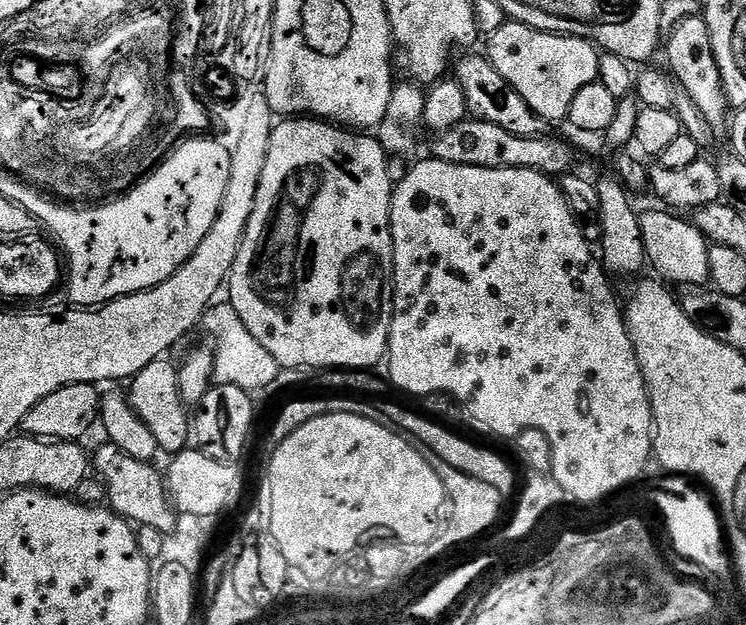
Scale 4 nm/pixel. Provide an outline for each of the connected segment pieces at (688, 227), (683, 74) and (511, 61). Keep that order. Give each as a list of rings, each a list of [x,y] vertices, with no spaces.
[[[672,210],[663,211],[646,214],[644,212],[640,216],[641,236],[644,239],[647,263],[651,267],[656,267],[655,275],[663,278],[669,285],[707,285],[711,281],[710,254],[708,253],[710,242],[696,229],[691,219],[683,220],[680,217],[683,215]]]
[[[701,15],[690,17],[684,19],[669,36],[671,38],[669,42],[667,39],[666,48],[668,44],[668,62],[675,81],[682,89],[683,95],[688,96],[694,106],[698,106],[698,110],[702,110],[702,118],[706,118],[710,127],[720,130],[720,127],[723,124],[725,127],[730,120],[730,92],[724,89],[721,63],[713,51],[708,23]]]
[[[505,22],[498,31],[487,37],[488,49],[486,55],[495,63],[496,69],[518,90],[518,94],[544,120],[555,122],[567,121],[570,102],[578,95],[582,86],[590,86],[597,83],[600,74],[600,57],[595,44],[590,40],[584,40],[581,36],[565,36],[558,32],[539,32],[537,28],[531,28],[519,22]]]

